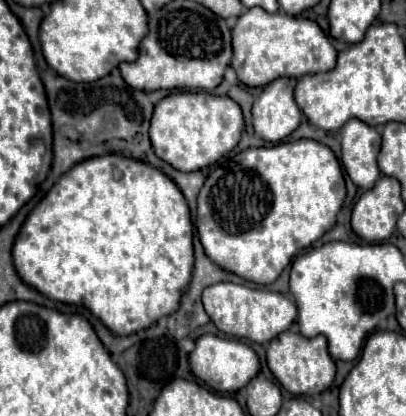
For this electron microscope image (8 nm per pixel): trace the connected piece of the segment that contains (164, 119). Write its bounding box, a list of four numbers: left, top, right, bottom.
[151,91,243,171]

